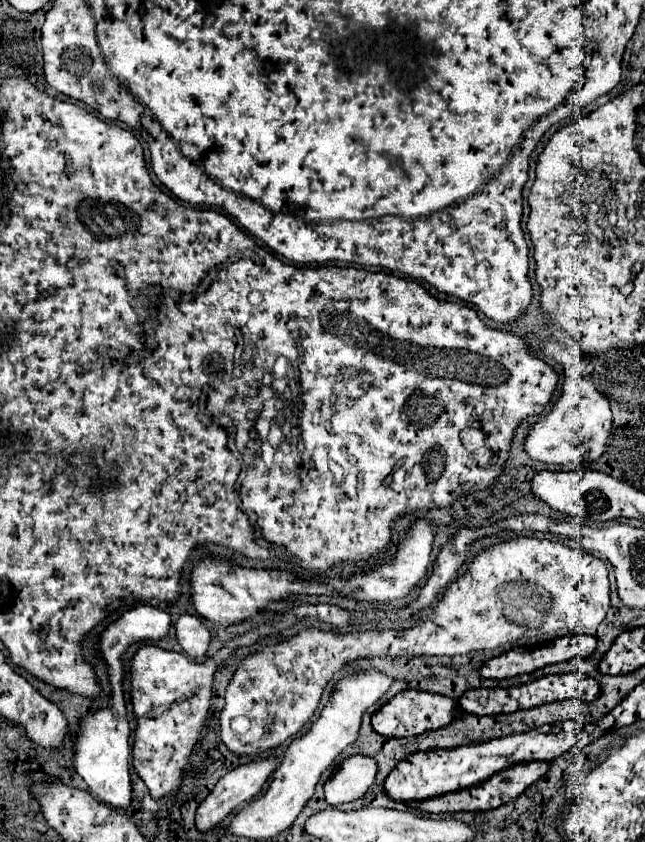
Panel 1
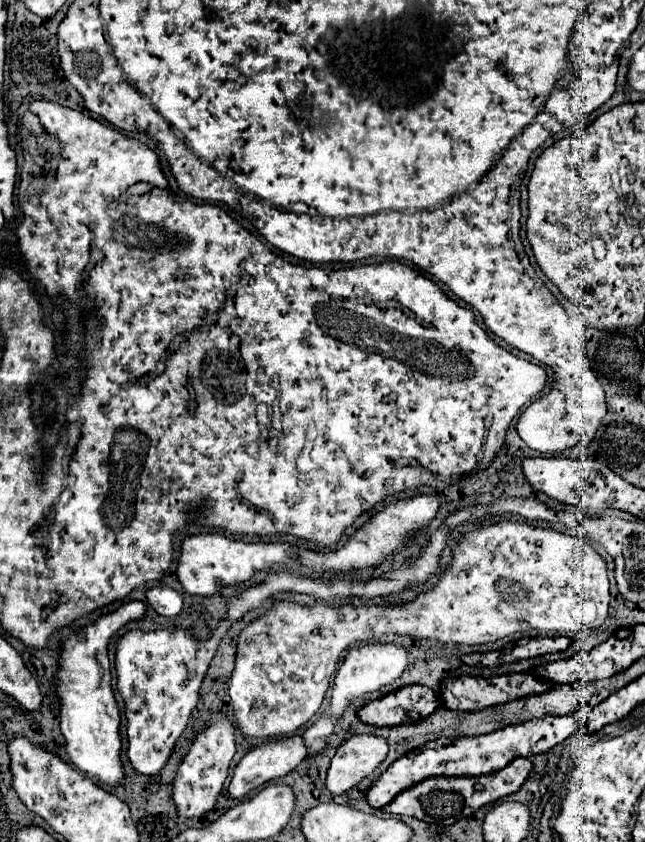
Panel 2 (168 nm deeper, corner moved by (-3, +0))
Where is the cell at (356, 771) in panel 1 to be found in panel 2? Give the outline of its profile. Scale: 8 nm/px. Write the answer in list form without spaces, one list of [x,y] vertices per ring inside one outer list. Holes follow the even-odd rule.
[[[353,736],[337,748],[327,770],[327,788],[333,796],[355,788],[387,756],[387,742],[377,736]]]

